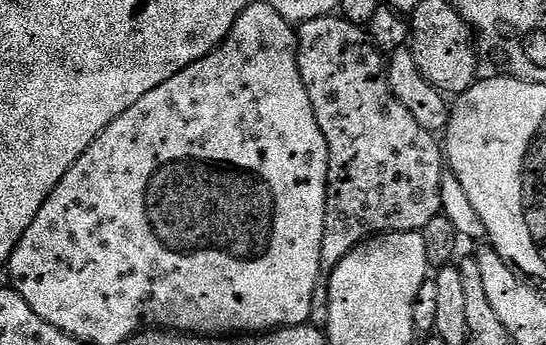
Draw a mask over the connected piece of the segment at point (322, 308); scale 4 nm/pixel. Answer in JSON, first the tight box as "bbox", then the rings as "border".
{"bbox":[297,16,445,328],"border":[[[328,16],[318,18],[317,20],[309,20],[302,23],[298,27],[297,37],[299,40],[299,71],[301,72],[301,80],[305,84],[305,88],[309,92],[309,104],[313,104],[313,112],[317,116],[317,124],[321,128],[321,132],[325,136],[325,144],[329,152],[329,160],[327,161],[327,211],[325,212],[325,236],[321,240],[321,272],[319,273],[320,282],[313,292],[313,304],[311,305],[311,321],[310,325],[320,328],[326,327],[329,320],[329,281],[331,273],[337,268],[337,264],[341,264],[341,260],[345,260],[345,256],[349,256],[349,252],[354,246],[361,242],[366,242],[368,238],[373,238],[381,234],[396,234],[397,232],[416,232],[426,231],[426,226],[436,217],[440,217],[443,205],[441,204],[441,180],[445,173],[445,150],[432,131],[421,128],[421,124],[417,124],[417,120],[413,120],[413,116],[409,116],[409,111],[405,109],[405,104],[401,104],[401,100],[397,100],[397,96],[393,96],[393,92],[389,88],[389,80],[387,79],[388,59],[382,50],[376,48],[371,40],[370,33],[364,27],[353,24],[349,19],[342,16]]]}

